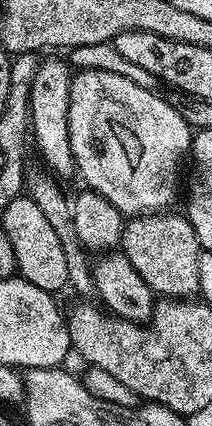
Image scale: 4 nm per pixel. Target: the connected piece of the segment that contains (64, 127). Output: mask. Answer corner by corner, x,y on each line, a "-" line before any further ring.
41,62
32,78
32,88
28,94
28,109
30,112
30,135
34,140
34,147
40,150
44,163
53,171
53,176
73,174
76,159
72,155
70,145
70,85
73,72
69,64

